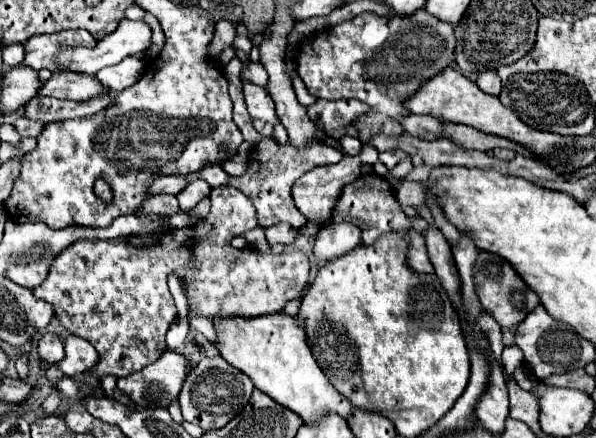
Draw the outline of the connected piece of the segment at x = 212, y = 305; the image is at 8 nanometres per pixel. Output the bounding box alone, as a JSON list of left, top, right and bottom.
[32,187,308,387]

